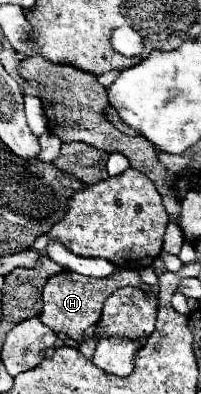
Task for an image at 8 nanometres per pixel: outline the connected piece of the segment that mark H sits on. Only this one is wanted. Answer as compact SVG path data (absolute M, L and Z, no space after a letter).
M116 269L116 273L108 275L106 279L94 279L94 277L84 277L72 271L62 271L50 277L42 289L44 309L40 313L40 321L48 325L54 333L64 333L72 341L82 345L88 329L100 321L104 301L122 287L140 287L140 285L142 281L138 277L138 271L130 271L130 269Z

